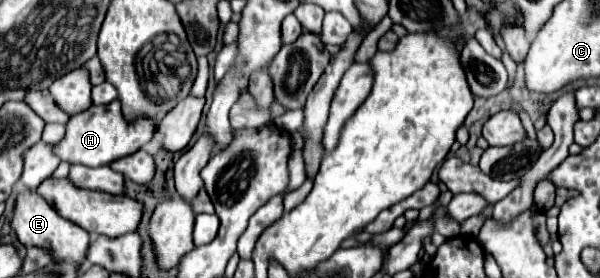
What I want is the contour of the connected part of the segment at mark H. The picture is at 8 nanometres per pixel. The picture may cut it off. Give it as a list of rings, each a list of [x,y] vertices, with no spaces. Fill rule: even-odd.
[[[114,100],[106,106],[90,106],[88,110],[72,116],[66,124],[66,134],[64,138],[54,144],[54,156],[58,156],[64,162],[70,164],[84,164],[84,166],[104,166],[110,164],[118,158],[130,156],[138,152],[146,142],[152,140],[156,130],[156,122],[148,118],[140,118],[138,122],[130,124],[124,120],[120,102]]]

